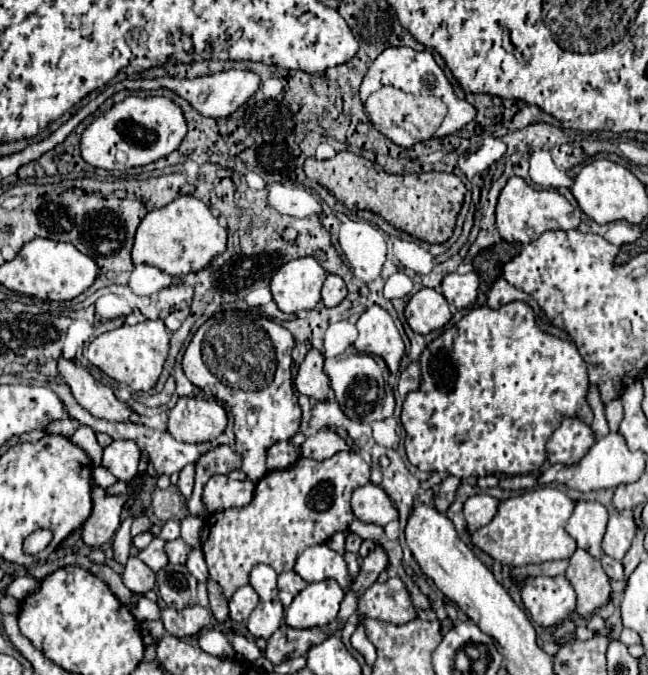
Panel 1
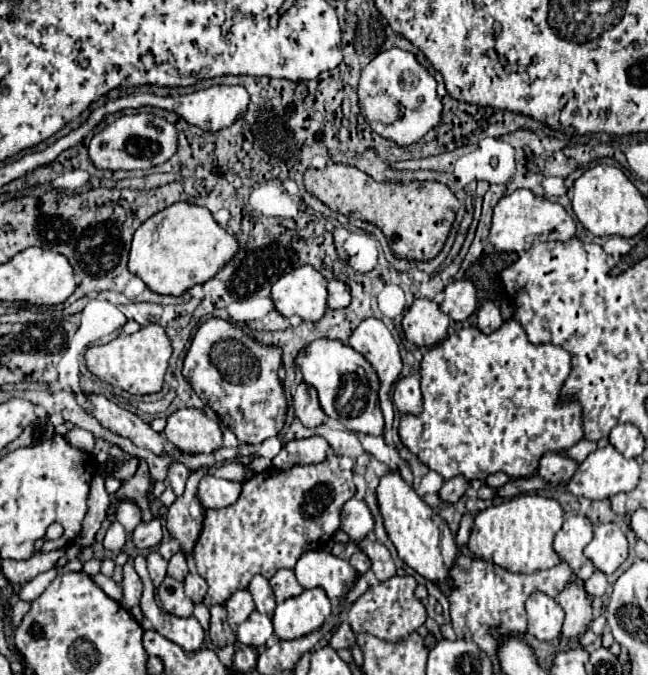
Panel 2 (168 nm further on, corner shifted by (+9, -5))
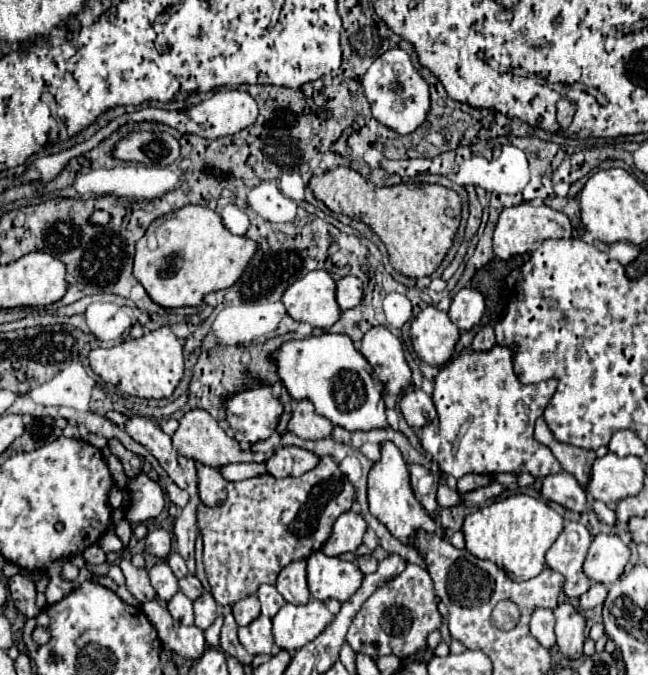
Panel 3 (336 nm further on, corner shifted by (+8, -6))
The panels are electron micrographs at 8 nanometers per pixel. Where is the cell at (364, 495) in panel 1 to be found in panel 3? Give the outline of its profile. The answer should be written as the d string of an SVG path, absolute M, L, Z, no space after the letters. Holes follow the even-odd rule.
M344 512L332 528L330 538L322 546L322 552L326 556L340 556L346 552L356 552L356 548L362 544L362 536L366 532L366 522L360 514Z

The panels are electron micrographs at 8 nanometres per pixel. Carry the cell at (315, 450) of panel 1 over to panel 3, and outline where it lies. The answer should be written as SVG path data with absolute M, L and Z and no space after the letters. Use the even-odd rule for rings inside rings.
M284 446L274 452L274 456L266 462L268 474L274 478L286 478L286 476L302 476L304 472L312 470L318 464L318 456L298 448L298 446Z

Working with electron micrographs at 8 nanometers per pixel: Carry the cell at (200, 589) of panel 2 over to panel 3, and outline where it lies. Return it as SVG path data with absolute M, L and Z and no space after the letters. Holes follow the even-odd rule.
M204 592L196 602L194 602L194 614L196 614L196 626L206 630L218 616L218 604L212 598L212 594Z

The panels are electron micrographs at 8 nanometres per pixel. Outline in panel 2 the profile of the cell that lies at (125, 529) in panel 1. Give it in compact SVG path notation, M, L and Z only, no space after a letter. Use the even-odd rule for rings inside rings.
M121 503L117 507L117 521L125 527L125 533L131 535L133 529L141 523L141 513L139 513L139 507L135 503Z

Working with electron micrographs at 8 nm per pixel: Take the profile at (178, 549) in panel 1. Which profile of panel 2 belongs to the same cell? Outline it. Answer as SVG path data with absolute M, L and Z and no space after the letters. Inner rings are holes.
M177 553L177 555L173 555L173 557L169 559L169 563L167 563L167 573L169 573L173 579L177 579L177 581L183 581L183 579L185 579L185 575L187 575L187 563L185 563L183 553Z

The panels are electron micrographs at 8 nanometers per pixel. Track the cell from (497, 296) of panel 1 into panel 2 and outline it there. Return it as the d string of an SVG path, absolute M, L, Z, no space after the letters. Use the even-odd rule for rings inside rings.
M487 301L479 313L477 313L477 327L483 331L483 333L493 333L495 329L501 327L503 319L501 319L501 313L499 313L499 307L493 303L493 301Z

